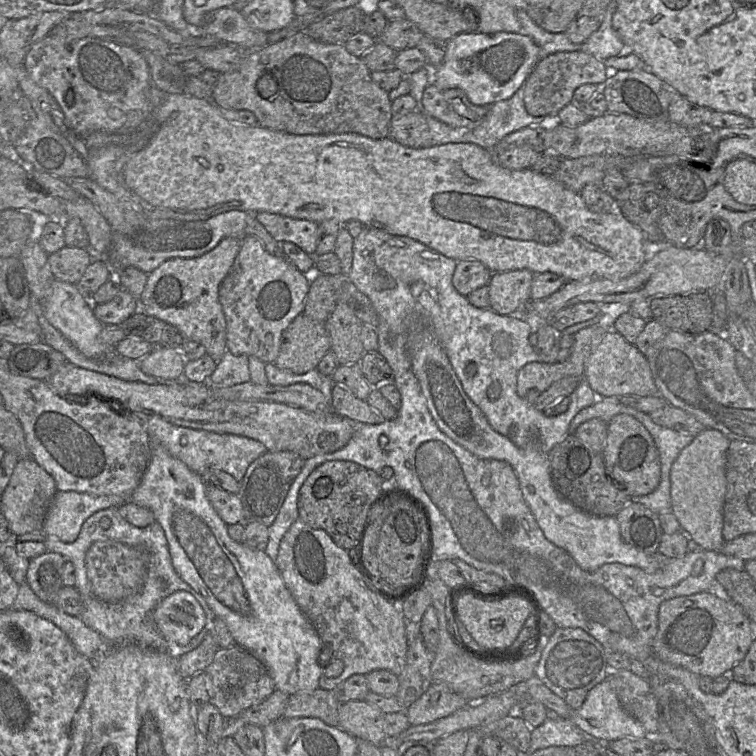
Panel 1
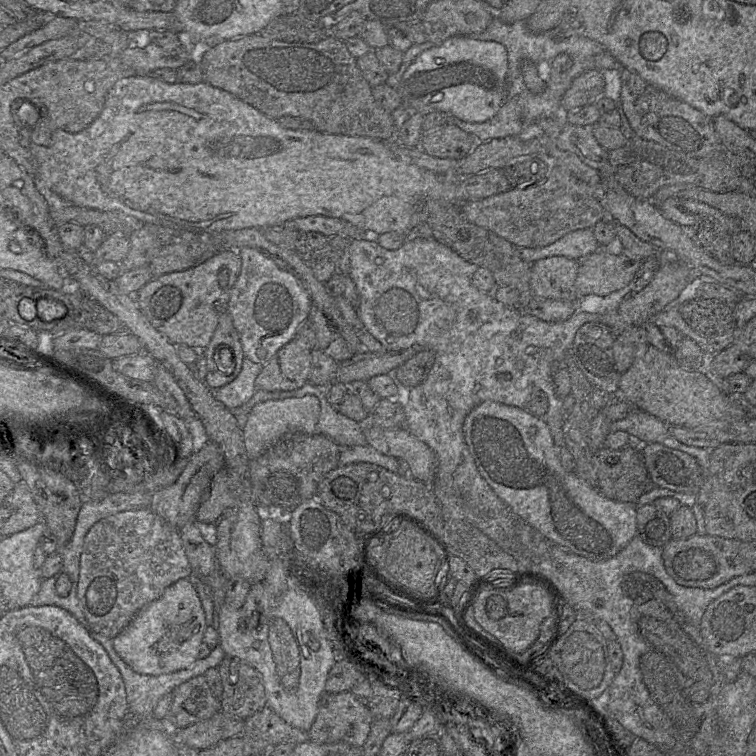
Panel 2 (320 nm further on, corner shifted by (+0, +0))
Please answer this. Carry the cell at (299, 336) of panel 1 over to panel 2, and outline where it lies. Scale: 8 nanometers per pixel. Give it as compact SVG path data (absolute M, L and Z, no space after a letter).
M296 338L283 346L263 366L255 380L256 390L292 391L309 381L314 349Z

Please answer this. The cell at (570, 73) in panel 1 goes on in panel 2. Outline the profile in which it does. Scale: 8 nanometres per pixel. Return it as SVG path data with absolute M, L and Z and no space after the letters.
M587 70L572 80L560 105L566 111L590 104L594 105L595 100L603 94L603 89L604 78L601 70Z

